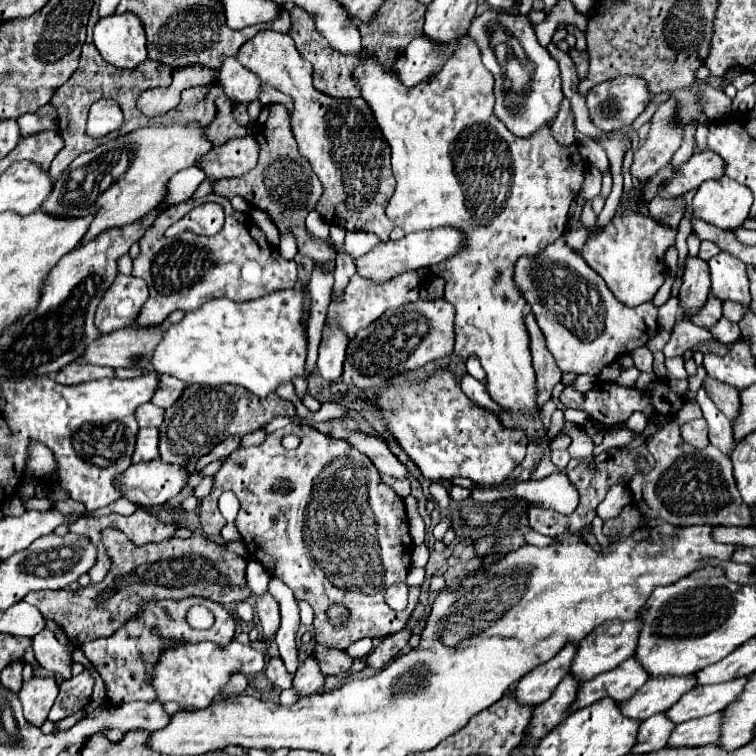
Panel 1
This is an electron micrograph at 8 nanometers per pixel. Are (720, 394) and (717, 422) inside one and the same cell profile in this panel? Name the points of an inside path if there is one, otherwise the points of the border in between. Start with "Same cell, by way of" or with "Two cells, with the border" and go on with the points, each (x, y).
Two cells, with the border (703, 386), (711, 401), (732, 422)

